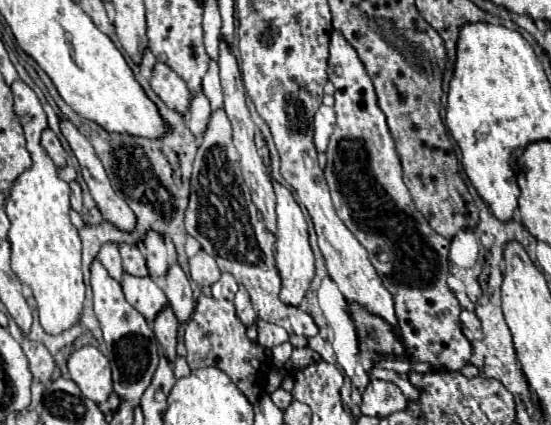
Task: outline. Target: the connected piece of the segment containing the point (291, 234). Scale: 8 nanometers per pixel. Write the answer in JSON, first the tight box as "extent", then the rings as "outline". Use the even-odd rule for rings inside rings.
{"extent":[274,179,314,305],"outline":[[[274,179],[274,191],[276,191],[276,215],[278,215],[278,243],[276,243],[276,265],[282,277],[282,291],[280,291],[280,299],[288,305],[300,305],[306,289],[314,277],[314,255],[308,243],[308,225],[304,219],[302,209],[298,207],[298,203],[294,201],[292,193],[278,185]]]}

